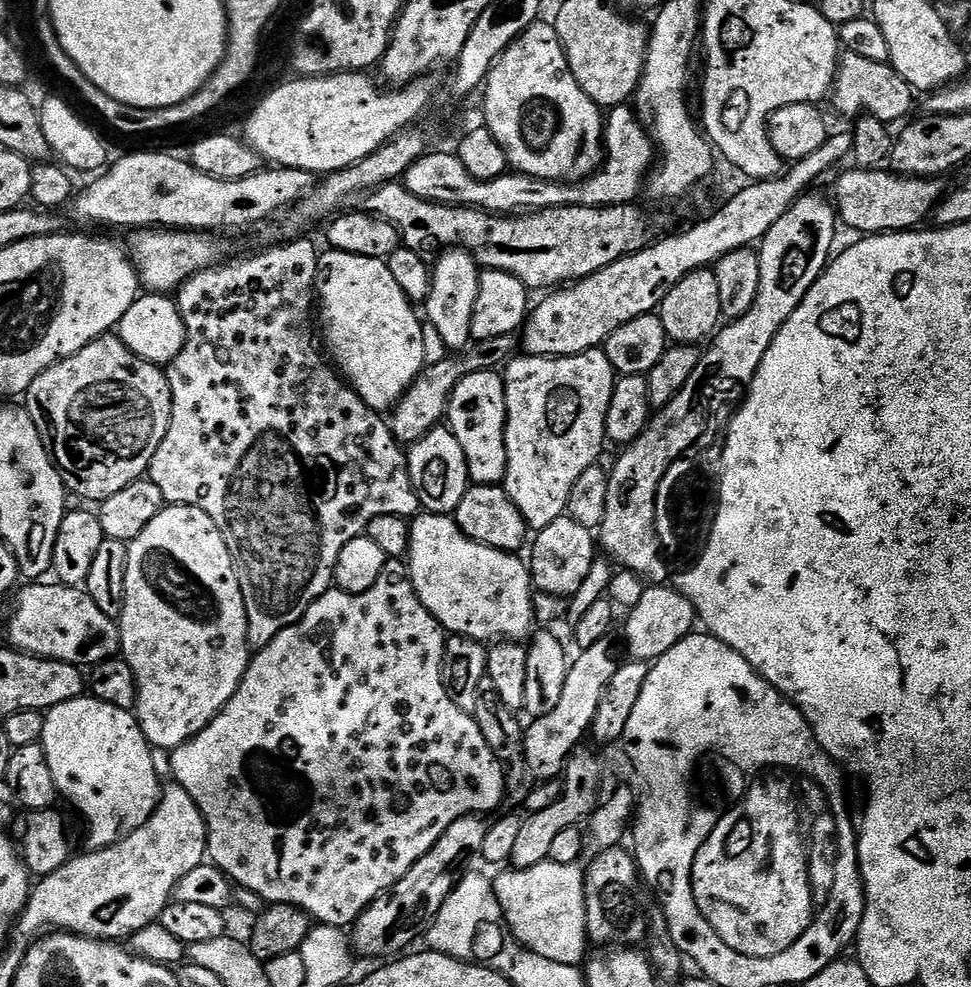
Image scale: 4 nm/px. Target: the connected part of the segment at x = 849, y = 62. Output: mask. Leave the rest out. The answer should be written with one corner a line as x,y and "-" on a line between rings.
844,52
836,67
836,83
832,86
830,101
844,116
855,117
856,108
861,108
861,113
892,126
895,125
895,120
904,122
913,115
912,96
914,97
914,89
908,85
906,78
902,78
902,74
893,70
891,64
870,62
870,58
858,58
852,52

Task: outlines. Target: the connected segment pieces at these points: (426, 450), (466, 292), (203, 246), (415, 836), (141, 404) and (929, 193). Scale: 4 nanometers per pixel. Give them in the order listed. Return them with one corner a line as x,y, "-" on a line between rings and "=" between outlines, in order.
447,426
431,428
422,439
411,445
406,452
410,482
420,499
421,509
439,516
455,513
458,502
470,486
466,454
462,454
462,445
=
447,249
432,268
431,292
424,302
427,323
435,326
450,352
464,351
472,342
474,304
477,301
480,267
464,249
=
137,228
129,231
126,255
136,267
140,283
149,293
172,294
186,281
207,268
221,263
220,244
215,235
202,232
181,232
171,228
=
388,559
382,574
378,574
378,582
374,582
374,586
370,586
370,590
366,590
362,594
350,594
339,590
329,590
322,593
309,606
306,614
297,624
282,630
276,635
274,642
270,642
266,647
259,649
249,659
248,669
242,678
240,689
234,694
234,698
230,698
230,702
226,702
224,709
193,740
186,741
182,747
175,749
171,753
172,772
176,775
173,776
175,783
184,787
186,794
190,794
190,798
194,798
198,810
204,815
204,821
208,827
207,859
215,864
217,868
221,868
227,874
229,880
235,882
241,888
248,888
255,894
260,895
268,904
289,904
308,913
313,921
329,924
335,928
347,929
349,926
355,925
357,916
361,916
368,909
368,905
377,900
379,896
384,895
385,892
390,892
393,886
408,873
410,866
414,866
414,862
418,862
418,858
425,856
434,846
434,842
438,842
438,838
442,838
445,830
450,826
454,826
454,822
458,822
458,818
488,814
484,812
494,811
504,800
505,765
494,754
494,750
490,750
490,746
486,746
486,738
482,738
482,730
478,726
475,715
471,712
458,710
458,706
454,706
454,702
450,702
450,694
446,694
446,686
444,685
445,639
446,633
440,627
440,623
432,617
430,610
426,610
426,606
422,606
422,602
412,585
407,563
404,560
=
109,334
99,336
97,340
90,342
82,350
78,350
78,354
74,354
65,360
59,360
54,366
50,366
42,374
38,374
38,378
34,378
34,382
28,387
26,407
34,426
38,426
40,437
44,439
44,445
48,448
48,454
55,463
65,489
71,495
73,492
74,495
81,496
84,500
103,502
106,498
118,494
118,490
126,490
126,486
130,486
147,473
150,462
154,458
158,446
162,446
162,438
166,438
166,430
170,426
172,391
168,385
165,369
161,365
151,364
148,360
138,358
138,354
134,354
123,344
119,335
=
851,170
836,184
834,207
839,219
844,220
856,234
879,234
881,232
906,232
923,225
924,219
935,213
937,204
946,195
945,181
940,178
921,178
918,176
898,176
891,170

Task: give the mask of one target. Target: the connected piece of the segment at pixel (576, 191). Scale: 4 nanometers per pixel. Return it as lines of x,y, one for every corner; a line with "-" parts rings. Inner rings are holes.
621,106
618,108
611,109
607,113
606,123
604,125
604,159
599,167
599,169
592,173
591,176
586,180
582,180
579,182
572,183
564,183
564,182
553,182
551,180
535,180
533,176
521,176
519,174
505,174
503,176
499,176
498,178
494,178
493,180
479,180
478,178
474,178
470,174
470,170
466,170
466,166
462,166
462,162
460,161
459,155
457,154
440,154
435,150
429,151
422,158
418,158
418,162
414,162
414,166
410,166
410,170
405,176
402,178
402,183
405,188
407,188
410,194
414,194
418,198
422,198
423,200
429,200
430,202
434,202
435,204
454,204
462,208
480,208
483,212
495,212
498,216
515,216
517,214
523,214
525,212
541,212
544,208
561,208
562,206
566,206
567,204
577,204
578,206
582,206
583,208
612,208
616,204
631,204
637,198
636,195
641,195
642,189
646,184
646,177
649,175
650,169
654,164
654,145
652,142
651,136
648,135
648,130
645,125
641,124
635,111
631,107

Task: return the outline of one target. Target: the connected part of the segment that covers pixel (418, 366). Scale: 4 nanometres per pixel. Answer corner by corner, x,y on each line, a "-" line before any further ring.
335,250
319,253
316,262
315,295
318,297
318,324
324,327
324,340
328,343
327,355
338,369
348,387
359,394
375,412
384,414
395,409
408,387
421,376
426,365
423,358
423,323
416,317
413,301
398,286
387,263
378,258
362,258

